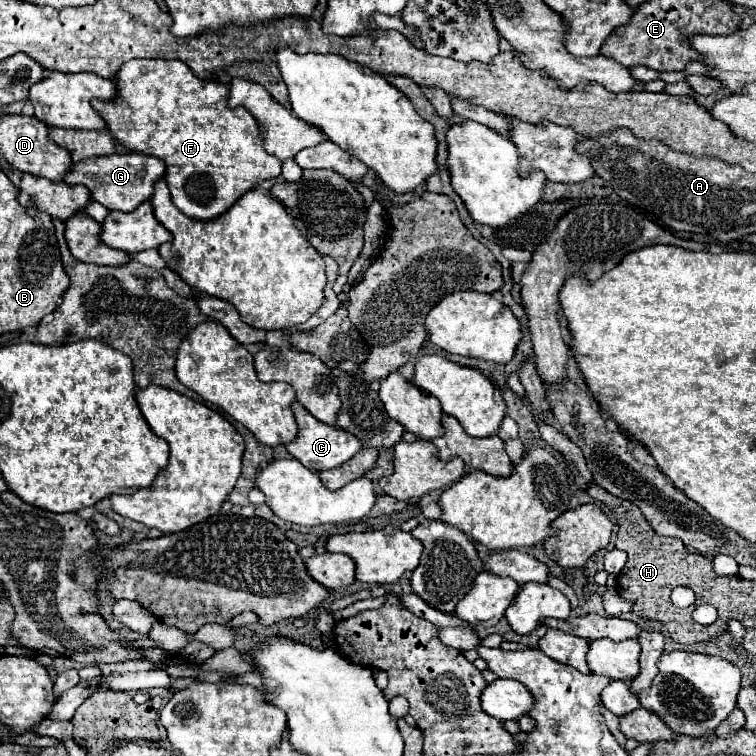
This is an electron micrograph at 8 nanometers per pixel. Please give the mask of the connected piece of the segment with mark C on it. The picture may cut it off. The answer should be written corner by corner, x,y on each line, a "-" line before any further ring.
292,402
292,412
296,416
298,434
296,434
296,438
292,442
286,444
286,450
290,452
290,456
294,456
308,470
320,472
320,470
338,468
344,462
348,462
362,448
362,442
356,436
352,436
350,432
342,432
336,426
326,426
324,422
316,420
300,402

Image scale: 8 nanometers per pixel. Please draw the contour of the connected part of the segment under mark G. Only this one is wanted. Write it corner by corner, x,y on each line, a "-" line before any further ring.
128,152
128,154
110,154
102,158
86,158
76,162
70,172
66,174
64,182
66,184
84,184
90,190
92,200
100,202
108,210
120,210
120,212
132,212
138,208
142,202
150,200
154,194
154,182
164,176
166,164
148,154
138,154
138,152

